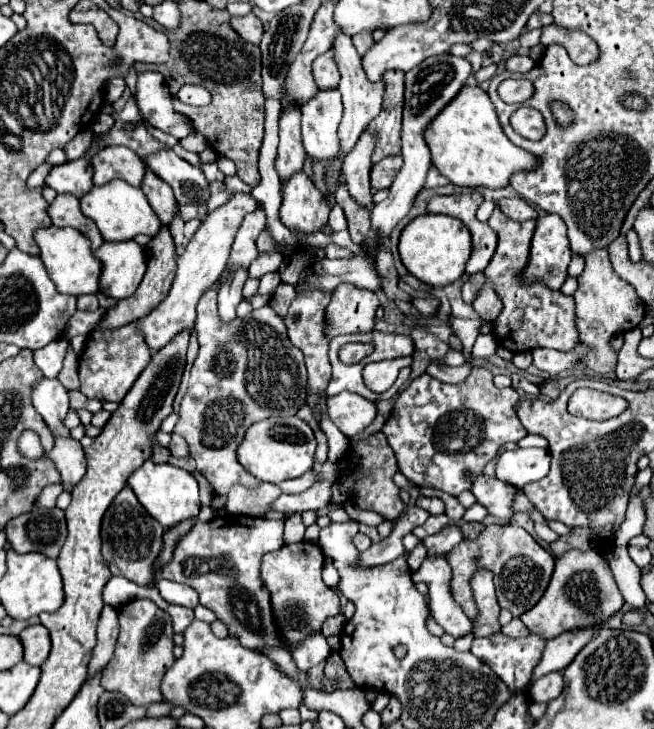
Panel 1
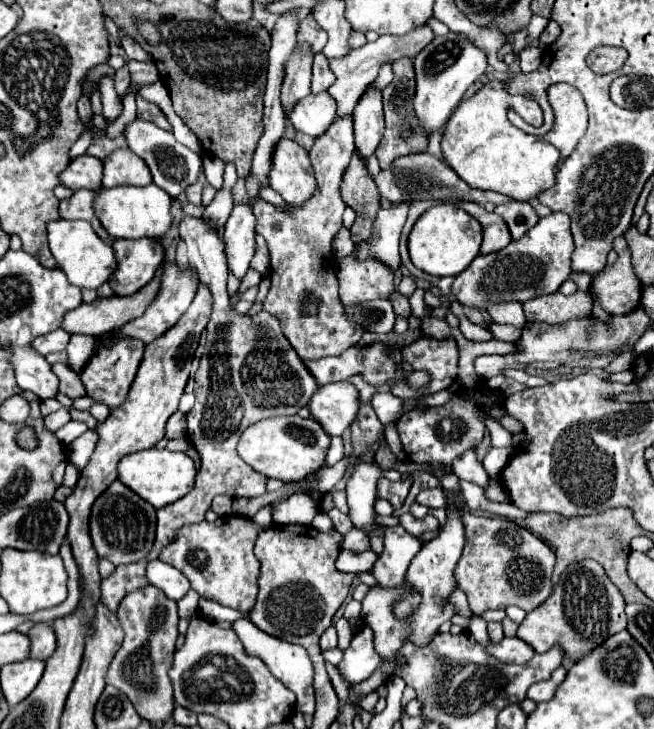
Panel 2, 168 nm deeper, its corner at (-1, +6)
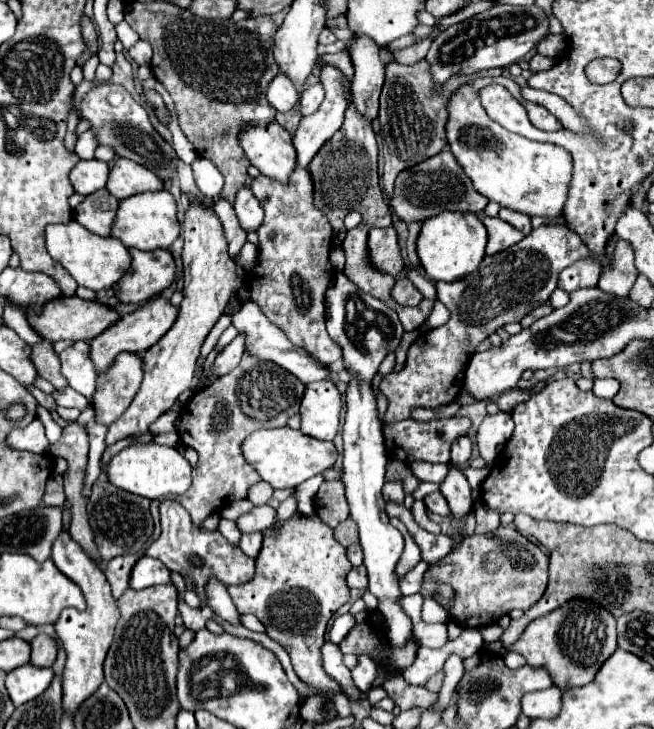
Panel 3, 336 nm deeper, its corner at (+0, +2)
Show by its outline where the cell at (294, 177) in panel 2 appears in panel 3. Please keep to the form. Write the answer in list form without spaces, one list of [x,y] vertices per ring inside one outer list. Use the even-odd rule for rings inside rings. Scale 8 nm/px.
[[[272,121],[266,127],[244,127],[238,133],[238,141],[254,167],[260,173],[286,183],[296,169],[296,151],[290,133]]]

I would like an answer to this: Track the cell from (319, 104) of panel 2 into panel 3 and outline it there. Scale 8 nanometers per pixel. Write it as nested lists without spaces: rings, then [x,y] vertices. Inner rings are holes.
[[[278,73],[278,77],[274,77],[274,81],[270,81],[270,85],[266,89],[266,97],[268,97],[270,105],[282,113],[288,113],[298,107],[296,105],[298,91],[294,89],[294,83],[284,73]]]

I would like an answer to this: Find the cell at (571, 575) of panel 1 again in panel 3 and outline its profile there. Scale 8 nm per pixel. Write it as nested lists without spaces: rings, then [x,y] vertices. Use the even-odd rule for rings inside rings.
[[[570,601],[560,609],[534,619],[518,643],[510,647],[526,657],[530,667],[544,667],[554,687],[562,693],[594,681],[602,663],[616,651],[616,619],[602,607],[586,601]]]

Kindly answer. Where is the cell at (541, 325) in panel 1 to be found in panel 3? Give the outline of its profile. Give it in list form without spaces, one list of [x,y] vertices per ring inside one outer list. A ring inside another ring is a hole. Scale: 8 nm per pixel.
[[[500,209],[500,219],[514,225],[516,229],[520,229],[524,235],[528,235],[532,231],[532,225],[530,225],[530,217],[524,215],[524,213],[516,213],[516,211],[510,211],[510,209]]]

